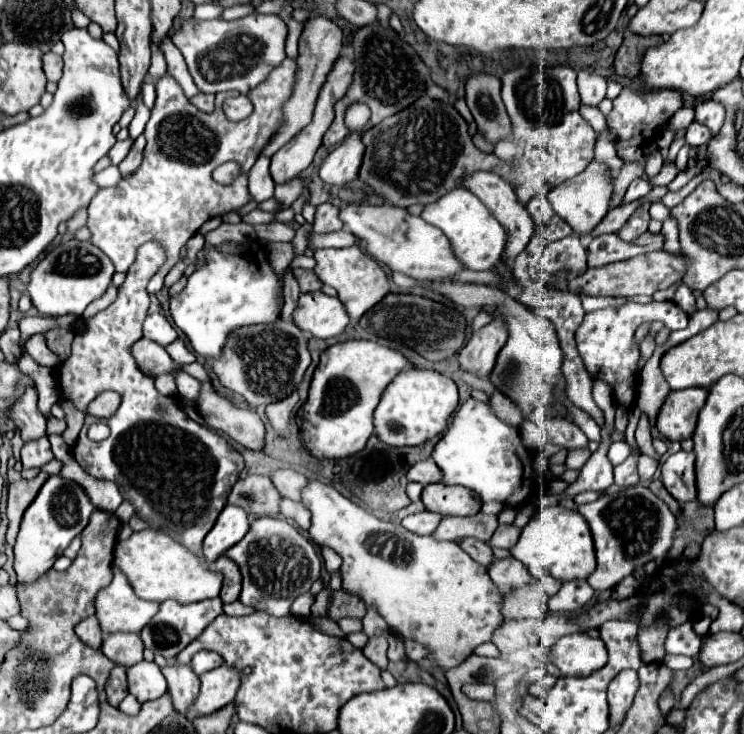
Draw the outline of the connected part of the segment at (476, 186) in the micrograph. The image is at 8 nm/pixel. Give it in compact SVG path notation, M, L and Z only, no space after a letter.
M475 171L471 175L465 175L461 179L461 185L469 191L473 191L477 197L481 197L481 201L485 201L485 205L495 213L495 217L499 217L499 221L503 221L509 239L507 239L507 249L503 253L503 259L515 259L529 243L533 231L535 231L535 221L531 217L531 213L527 211L527 207L519 201L513 185L509 181L505 181L501 175L493 173L493 171Z

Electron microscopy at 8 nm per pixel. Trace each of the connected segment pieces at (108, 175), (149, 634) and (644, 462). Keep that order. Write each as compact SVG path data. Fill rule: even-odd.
M107 167L107 169L103 169L101 173L95 173L95 177L93 177L93 181L95 181L95 185L97 187L111 187L111 185L117 185L117 181L119 181L119 177L121 177L121 173L119 173L119 169L117 167Z
M215 597L215 599L205 599L205 601L199 601L199 603L189 603L189 605L183 605L183 603L177 603L177 601L163 601L161 607L159 607L159 613L149 621L149 625L143 627L141 631L141 639L145 643L147 649L151 649L153 653L161 653L165 659L173 659L177 657L193 639L197 639L203 629L217 617L223 613L221 609L221 599Z
M641 455L639 457L639 477L641 477L641 481L651 481L657 467L659 467L657 459L653 459L649 455Z

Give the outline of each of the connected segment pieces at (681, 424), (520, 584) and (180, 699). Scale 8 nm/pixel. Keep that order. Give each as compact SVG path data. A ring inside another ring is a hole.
M703 387L671 391L657 417L659 433L671 441L683 441L693 437L697 427L697 415L705 405L707 395L709 389Z
M495 559L495 565L489 569L489 577L499 589L523 589L529 587L533 575L517 559Z
M169 661L163 667L163 675L169 683L169 693L173 697L173 705L179 713L187 713L187 705L195 701L199 693L199 677L193 673L189 665L181 665L175 661Z

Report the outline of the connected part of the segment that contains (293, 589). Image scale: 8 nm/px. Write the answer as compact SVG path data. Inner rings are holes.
M279 517L255 519L249 533L243 537L243 541L233 545L225 555L239 565L243 575L243 591L239 601L257 611L265 611L273 617L287 615L291 603L301 593L309 591L311 583L321 573L321 555L317 547L307 537L303 537L297 527L293 527L291 523ZM269 541L279 543L275 545L275 551L271 551L275 555L273 563L269 563ZM277 557L281 561L277 561Z

